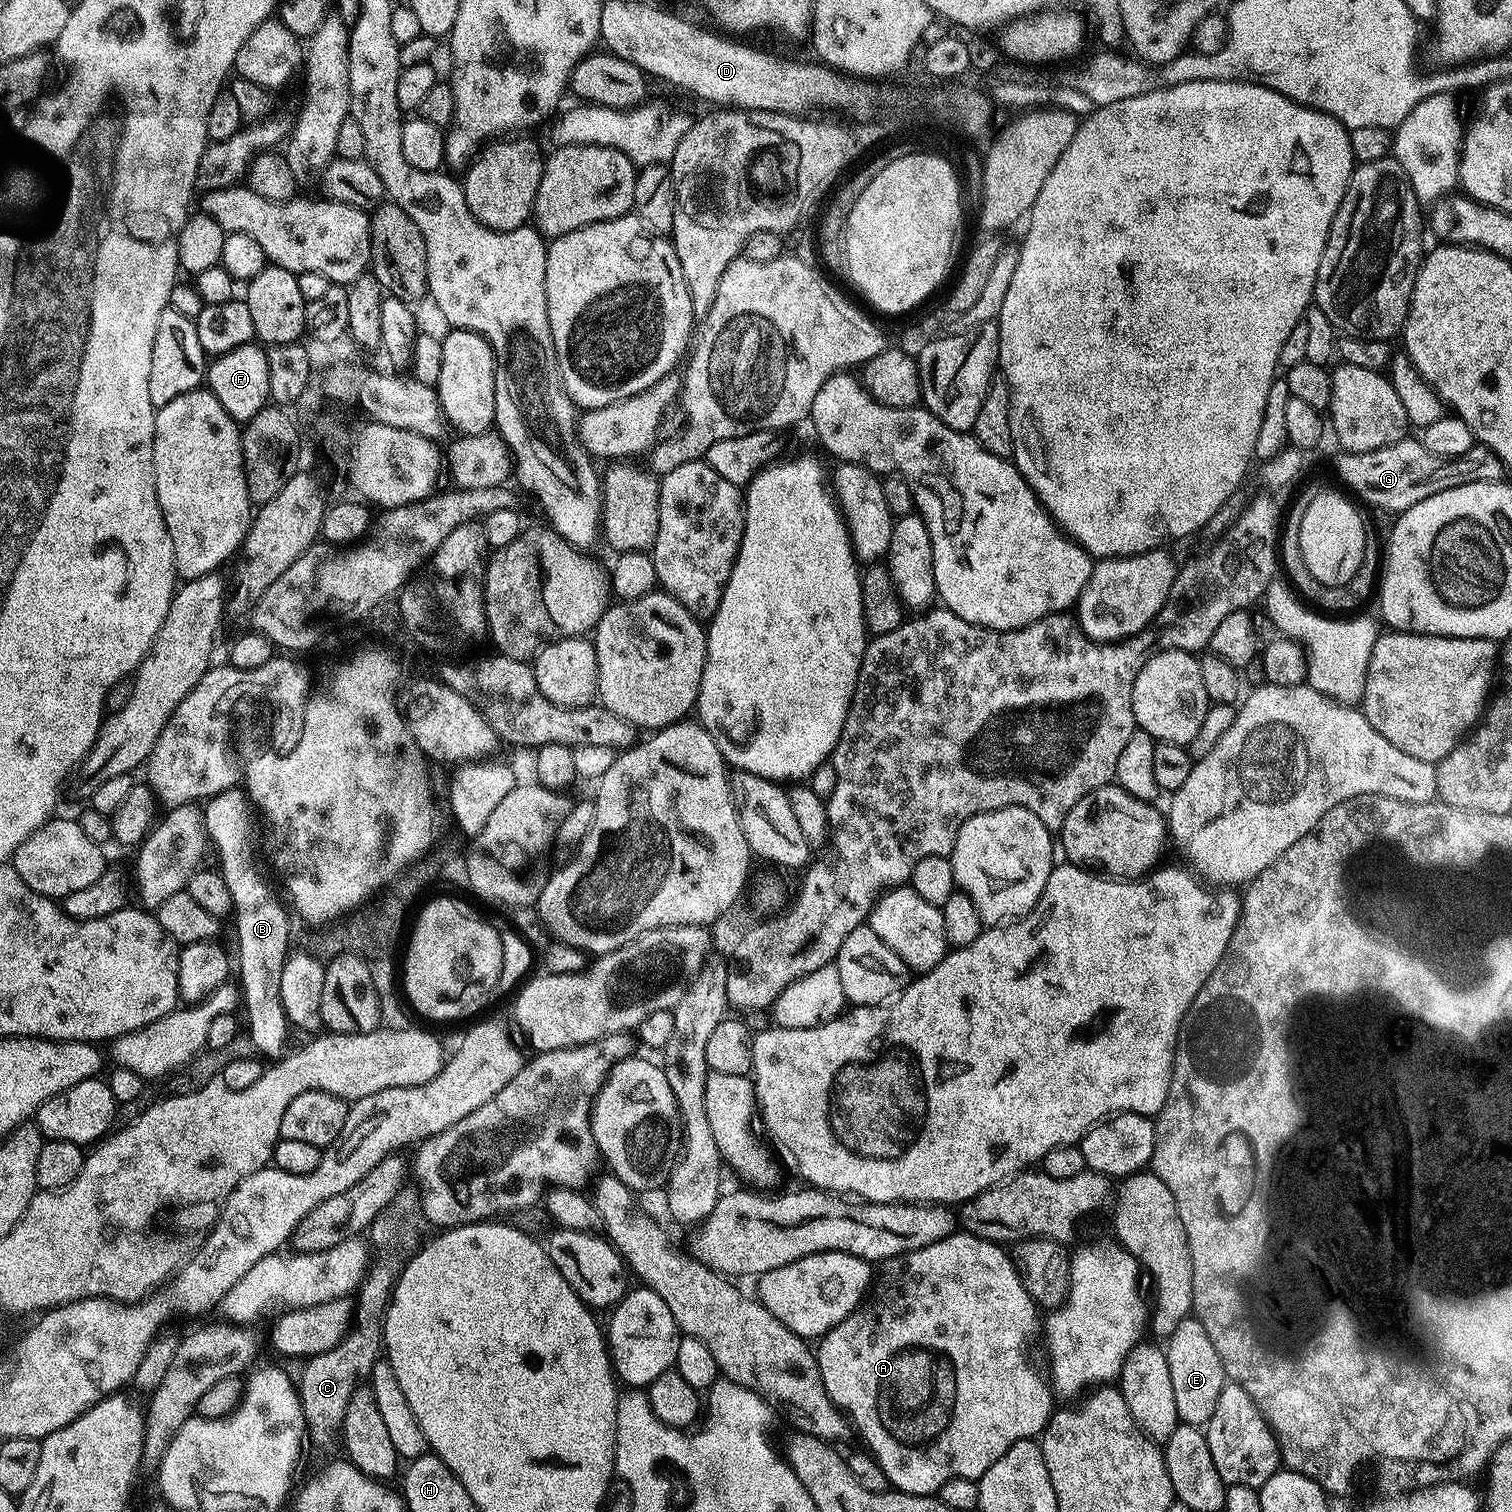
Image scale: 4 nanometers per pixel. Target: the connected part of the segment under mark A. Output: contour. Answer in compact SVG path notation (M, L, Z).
M963 1230L953 1231L952 1235L942 1238L938 1242L934 1242L930 1246L922 1246L922 1250L914 1250L907 1252L901 1256L895 1256L889 1260L883 1261L881 1270L875 1277L874 1283L870 1289L870 1295L861 1303L859 1308L855 1308L853 1312L842 1322L838 1322L838 1326L834 1326L824 1336L819 1337L818 1344L820 1348L815 1349L816 1361L818 1362L818 1370L822 1374L822 1382L826 1386L826 1394L831 1398L833 1406L839 1409L845 1417L850 1421L854 1432L864 1439L863 1447L875 1458L878 1466L882 1466L882 1470L886 1474L889 1485L895 1491L905 1492L911 1496L930 1496L939 1493L940 1487L950 1478L966 1478L967 1480L979 1481L982 1474L986 1474L986 1470L990 1470L990 1466L994 1466L994 1462L998 1462L998 1458L1002 1458L1002 1454L1006 1454L1006 1450L1010 1450L1010 1446L1014 1446L1014 1442L1019 1440L1031 1440L1039 1437L1043 1433L1044 1428L1048 1425L1048 1419L1052 1417L1054 1411L1054 1403L1052 1404L1052 1396L1054 1397L1054 1388L1042 1373L1036 1369L1036 1364L1032 1361L1032 1343L1036 1340L1036 1331L1041 1331L1042 1320L1036 1317L1038 1306L1030 1298L1030 1294L1026 1290L1026 1286L1022 1286L1020 1275L1016 1273L1016 1266L1012 1263L1011 1255L995 1240L983 1240L980 1236L972 1236Z

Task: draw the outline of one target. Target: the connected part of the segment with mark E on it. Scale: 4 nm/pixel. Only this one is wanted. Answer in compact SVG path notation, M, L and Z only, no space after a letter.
M1189 1318L1181 1322L1178 1330L1167 1337L1164 1353L1170 1366L1170 1383L1180 1423L1207 1425L1210 1414L1214 1414L1214 1406L1218 1404L1218 1394L1222 1394L1224 1389L1226 1377L1214 1344L1200 1321Z

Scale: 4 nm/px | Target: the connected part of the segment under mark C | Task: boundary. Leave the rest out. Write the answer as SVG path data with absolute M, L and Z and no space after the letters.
M405 1186L398 1190L398 1194L394 1194L382 1214L378 1214L378 1218L374 1218L372 1225L366 1229L370 1259L364 1281L354 1293L352 1322L348 1325L348 1333L338 1342L338 1346L334 1346L334 1350L326 1350L326 1354L311 1357L305 1363L308 1365L300 1372L300 1380L298 1376L306 1436L320 1448L328 1448L340 1440L342 1420L346 1418L346 1408L350 1406L352 1396L361 1383L360 1376L371 1377L374 1362L381 1359L384 1316L388 1313L388 1303L392 1301L392 1292L396 1289L402 1270L422 1247L424 1228L426 1221L421 1189Z

